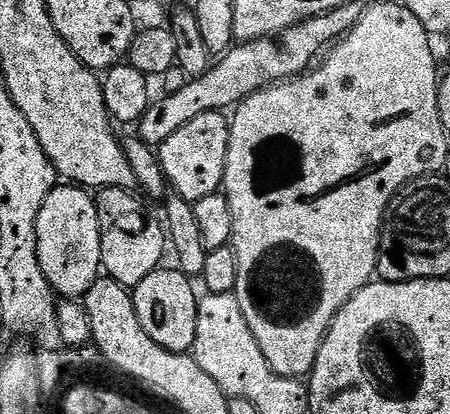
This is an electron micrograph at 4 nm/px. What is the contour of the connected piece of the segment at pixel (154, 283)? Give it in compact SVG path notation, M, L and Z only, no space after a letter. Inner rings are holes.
M163 266L157 268L144 282L137 284L132 290L136 318L140 318L140 326L164 350L169 352L189 353L196 342L196 318L198 317L199 293L194 293L195 281L186 276L177 267Z

